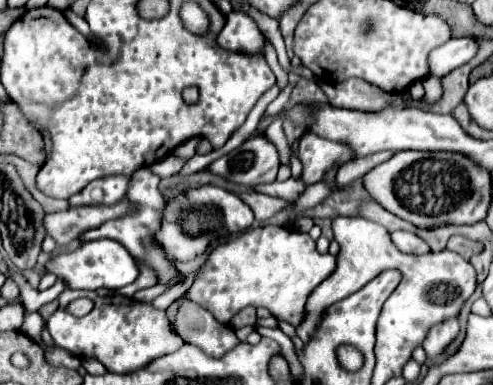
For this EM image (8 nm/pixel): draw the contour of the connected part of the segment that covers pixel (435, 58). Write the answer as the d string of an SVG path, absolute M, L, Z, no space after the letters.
M449 38L441 46L433 48L427 64L429 64L429 76L447 76L457 66L463 66L477 54L477 42L475 38Z

